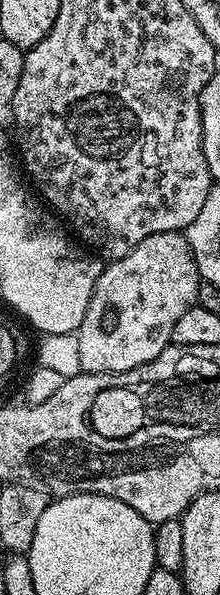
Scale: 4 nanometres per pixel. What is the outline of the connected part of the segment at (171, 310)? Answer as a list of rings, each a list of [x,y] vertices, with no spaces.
[[[162,232],[161,234],[149,234],[149,238],[145,238],[145,242],[137,242],[137,246],[133,246],[133,250],[129,250],[129,254],[125,254],[125,258],[120,260],[112,260],[100,271],[97,278],[97,286],[93,290],[93,298],[89,298],[89,310],[85,310],[85,318],[81,322],[77,333],[79,345],[81,346],[81,366],[85,372],[124,372],[125,370],[133,370],[137,366],[141,366],[145,362],[149,362],[153,358],[157,358],[157,354],[161,354],[161,350],[165,350],[167,345],[171,343],[171,335],[173,334],[173,322],[177,322],[177,318],[181,318],[181,314],[185,314],[185,310],[189,310],[196,303],[200,278],[197,270],[197,262],[191,253],[191,247],[183,232]]]

